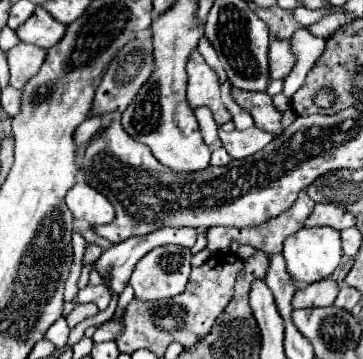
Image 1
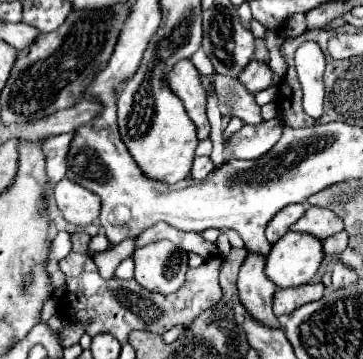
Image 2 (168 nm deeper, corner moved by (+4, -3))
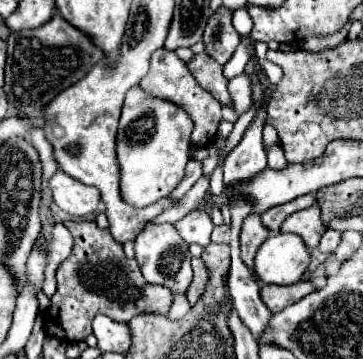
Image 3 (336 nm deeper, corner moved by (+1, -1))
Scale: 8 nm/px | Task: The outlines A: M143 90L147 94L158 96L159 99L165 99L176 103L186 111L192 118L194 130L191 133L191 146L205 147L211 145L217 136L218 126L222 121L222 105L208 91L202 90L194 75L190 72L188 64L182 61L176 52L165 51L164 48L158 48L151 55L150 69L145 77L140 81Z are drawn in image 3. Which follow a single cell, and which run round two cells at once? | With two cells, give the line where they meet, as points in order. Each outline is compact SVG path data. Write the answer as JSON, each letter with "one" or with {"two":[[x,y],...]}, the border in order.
{"A":"one"}

